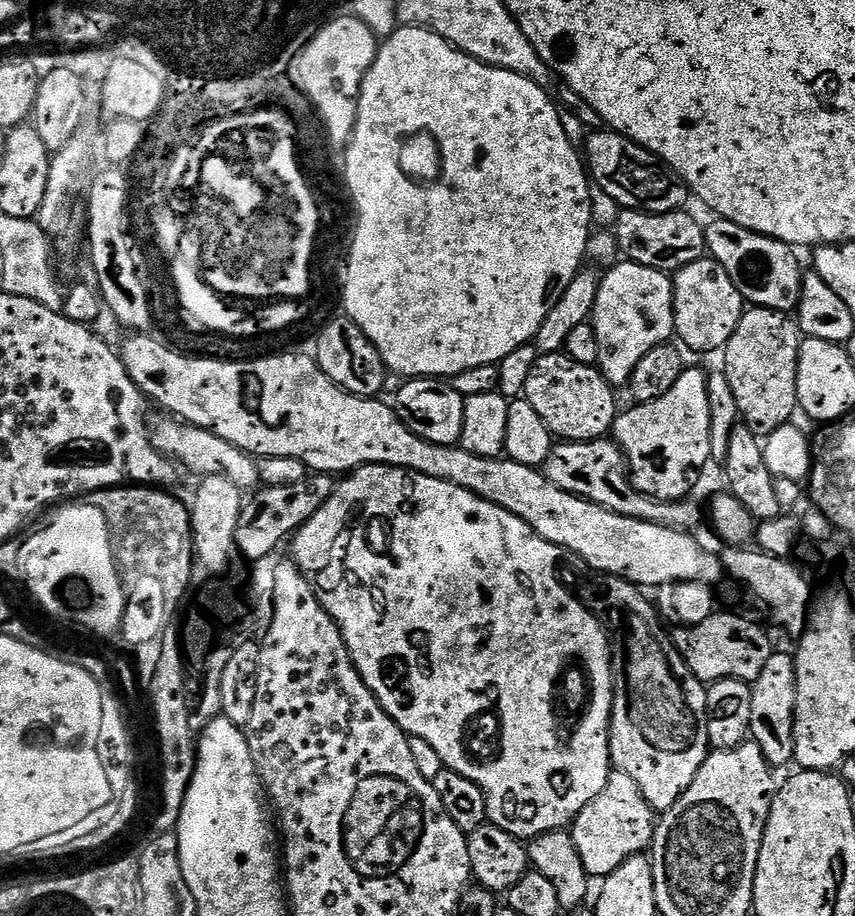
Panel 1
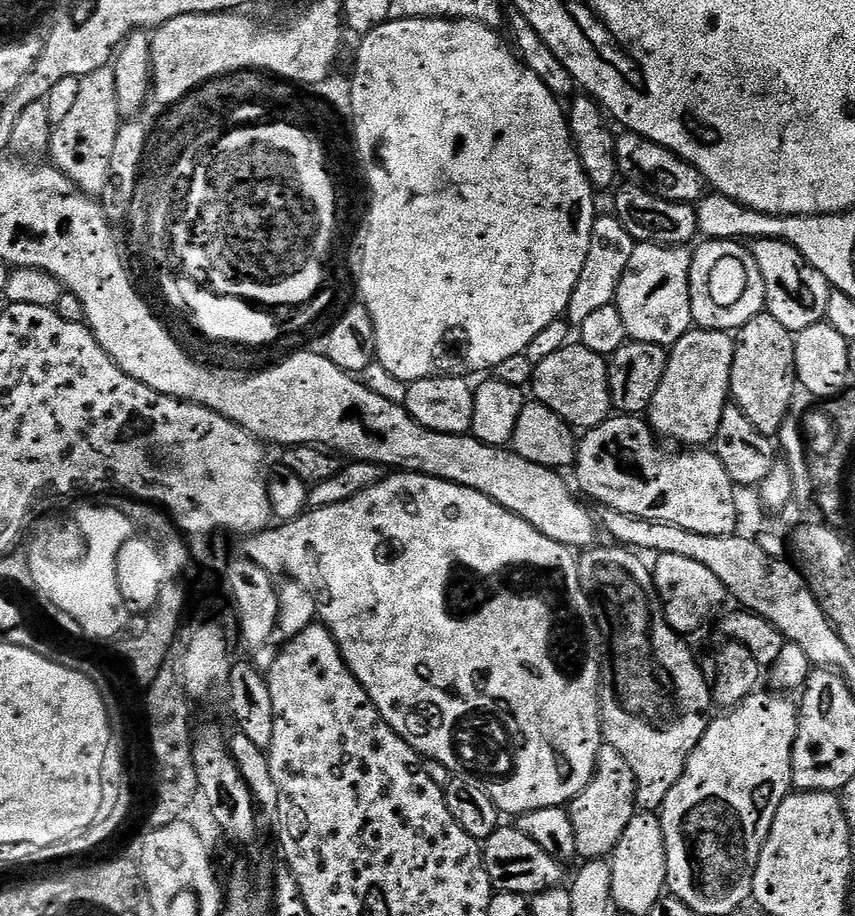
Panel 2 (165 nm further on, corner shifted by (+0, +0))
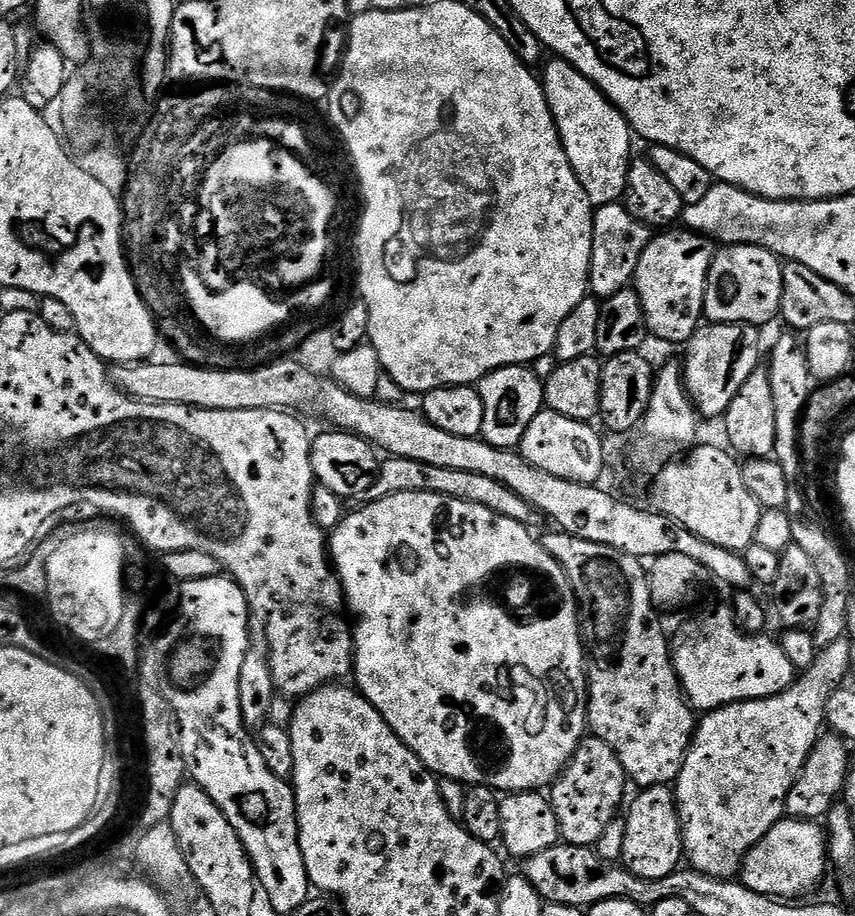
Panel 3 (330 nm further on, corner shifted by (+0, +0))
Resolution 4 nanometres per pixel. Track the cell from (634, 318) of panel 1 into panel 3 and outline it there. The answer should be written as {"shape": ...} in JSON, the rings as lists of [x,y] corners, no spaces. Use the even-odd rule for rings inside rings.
{"shape":[[[676,230],[653,235],[646,250],[642,250],[634,287],[638,298],[642,298],[649,333],[668,344],[684,346],[704,320],[704,284],[718,248],[711,238],[700,232],[672,231]]]}

